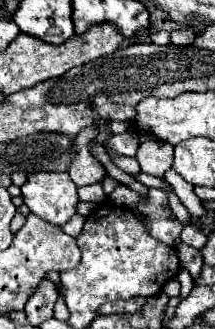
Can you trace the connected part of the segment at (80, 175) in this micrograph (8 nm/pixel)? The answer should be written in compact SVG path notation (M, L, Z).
M94 126L82 129L75 137L77 156L68 171L71 180L77 187L100 183L107 175L105 168L92 157L88 143L97 137L98 130Z

